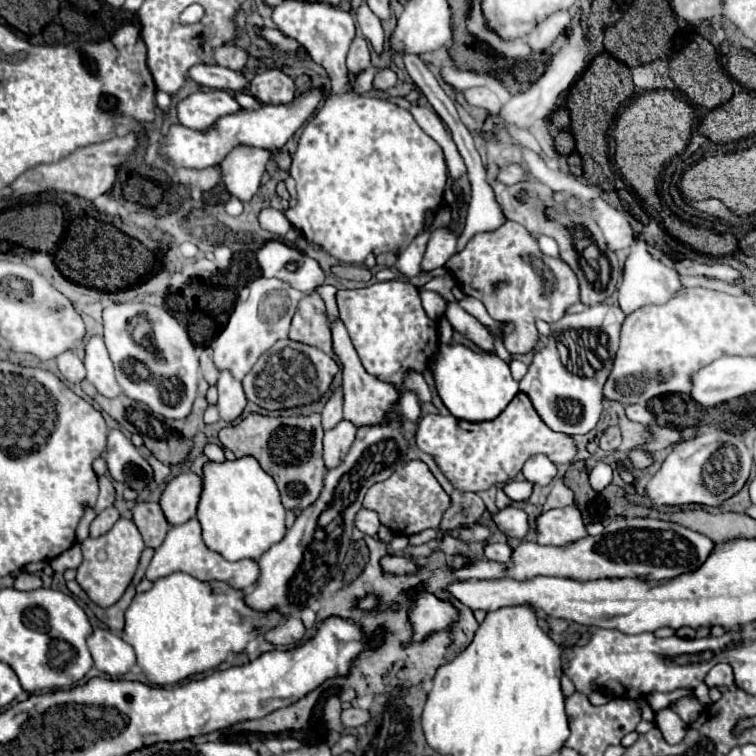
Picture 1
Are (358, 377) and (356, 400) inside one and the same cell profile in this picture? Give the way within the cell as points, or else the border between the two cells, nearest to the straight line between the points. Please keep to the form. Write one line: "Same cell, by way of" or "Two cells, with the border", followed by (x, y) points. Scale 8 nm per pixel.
Same cell, by way of (357, 389)

